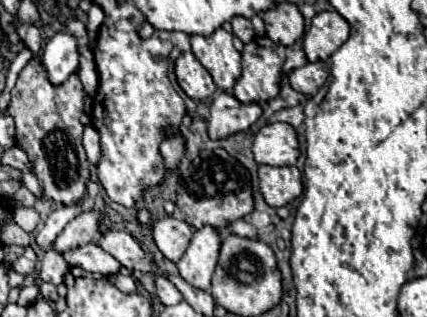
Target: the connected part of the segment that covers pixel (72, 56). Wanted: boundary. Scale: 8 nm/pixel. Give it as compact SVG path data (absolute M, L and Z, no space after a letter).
M57 32L43 48L41 66L47 74L47 80L53 86L63 84L79 66L79 52L75 38L65 32Z

